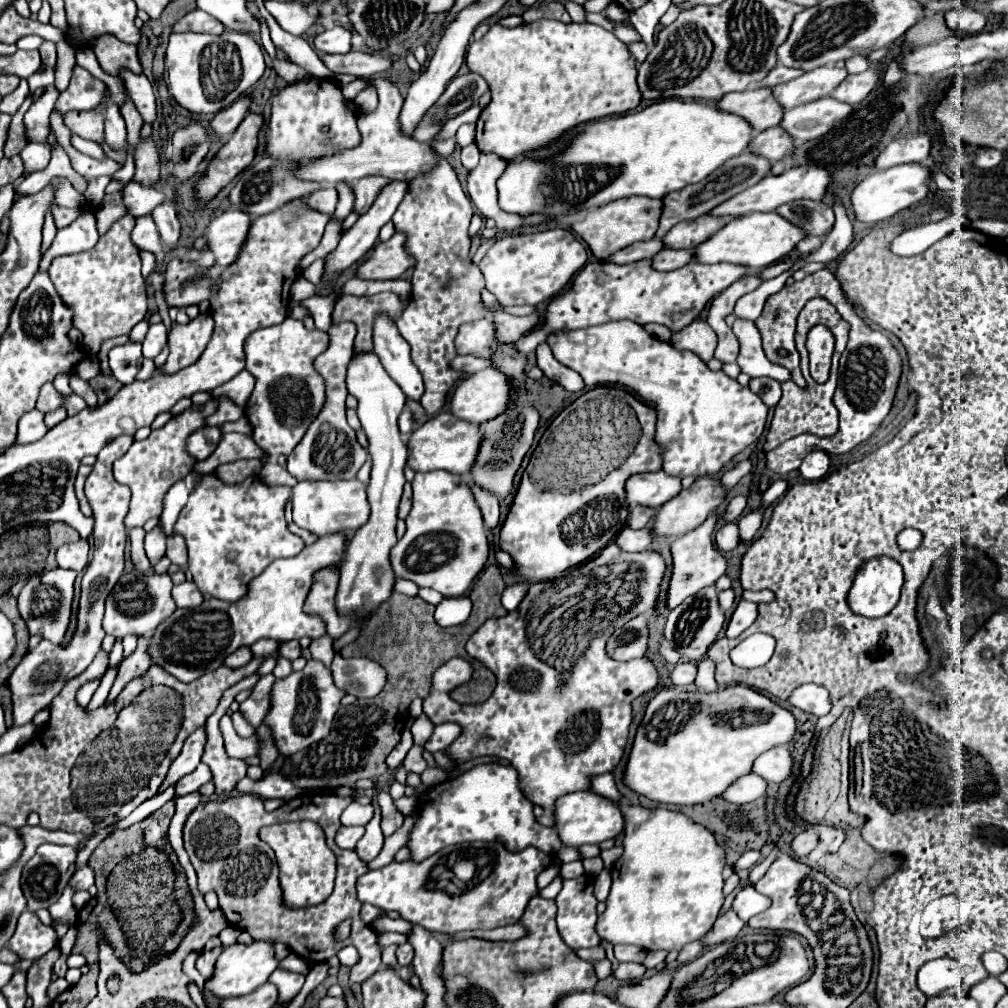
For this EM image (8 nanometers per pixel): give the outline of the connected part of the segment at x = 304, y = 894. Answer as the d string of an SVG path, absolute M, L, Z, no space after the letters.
M314 821L276 823L260 829L260 839L270 845L280 867L280 883L284 891L284 903L288 907L310 907L322 903L334 889L336 855L324 841L324 831Z

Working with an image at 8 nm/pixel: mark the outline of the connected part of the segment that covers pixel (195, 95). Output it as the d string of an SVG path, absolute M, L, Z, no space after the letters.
M226 31L222 35L172 33L166 51L170 95L190 113L212 115L232 105L264 73L264 53L250 33Z

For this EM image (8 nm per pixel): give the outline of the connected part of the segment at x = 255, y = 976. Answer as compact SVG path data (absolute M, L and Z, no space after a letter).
M254 941L250 945L238 945L238 943L230 945L222 951L212 979L206 981L206 991L214 993L216 997L222 997L222 999L248 995L268 981L272 972L278 968L278 963L269 941Z

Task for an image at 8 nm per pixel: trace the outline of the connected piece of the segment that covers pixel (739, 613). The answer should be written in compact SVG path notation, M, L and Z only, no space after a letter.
M740 601L734 609L734 615L728 623L728 629L726 629L726 637L734 639L738 637L742 631L746 631L758 617L758 605L752 603L752 601Z

